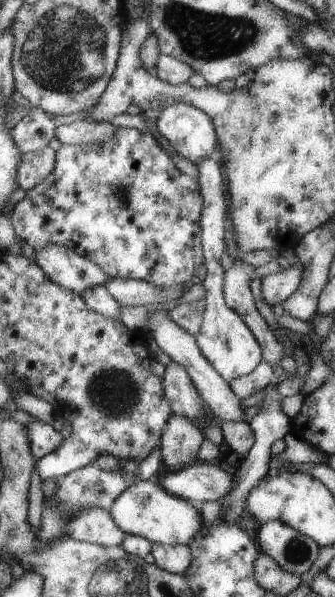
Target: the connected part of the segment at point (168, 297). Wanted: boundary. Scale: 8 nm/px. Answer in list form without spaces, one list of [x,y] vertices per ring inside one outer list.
[[[113,277],[109,283],[105,283],[109,293],[120,301],[122,306],[149,305],[149,303],[171,303],[183,297],[186,289],[171,289],[166,287],[155,287],[153,283],[145,280],[123,279]]]

